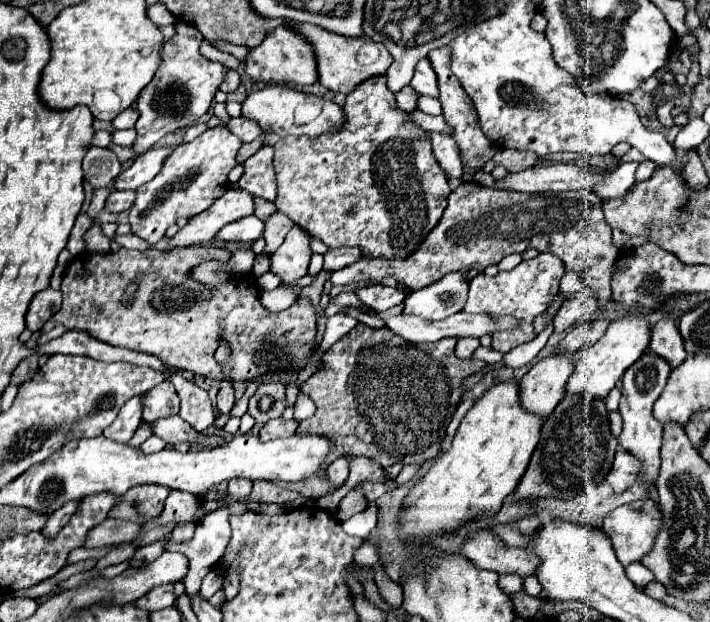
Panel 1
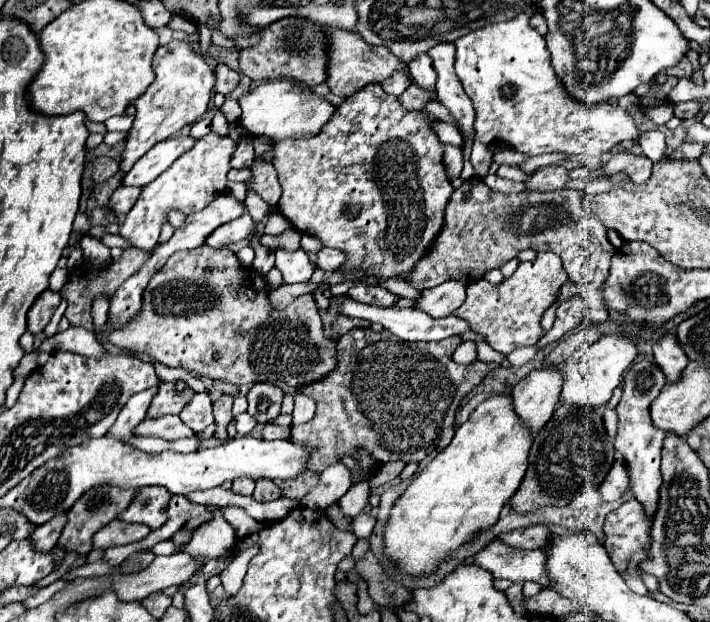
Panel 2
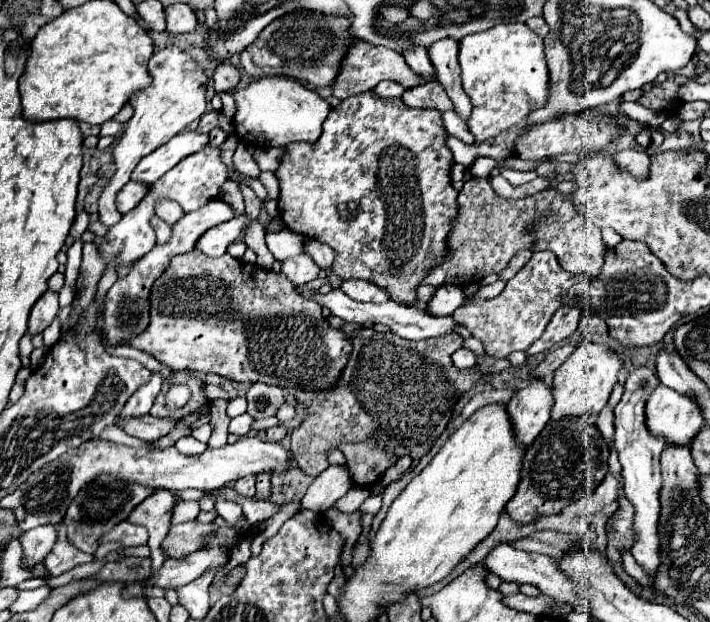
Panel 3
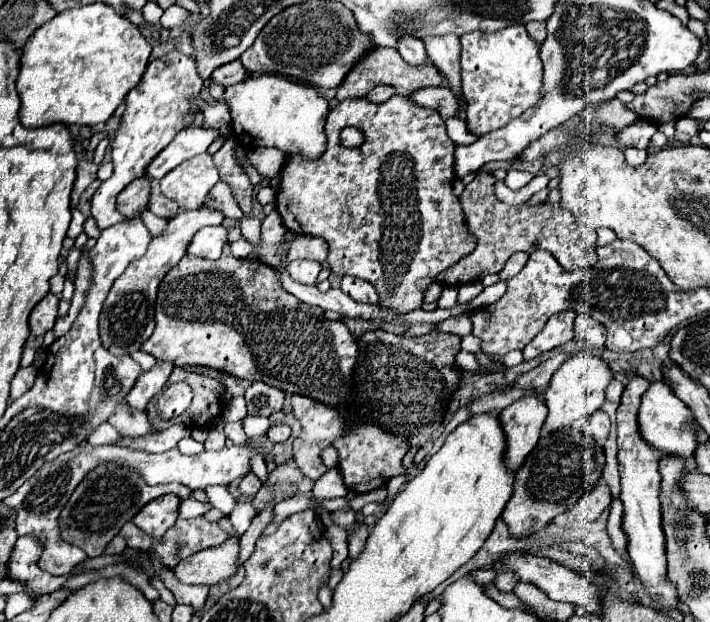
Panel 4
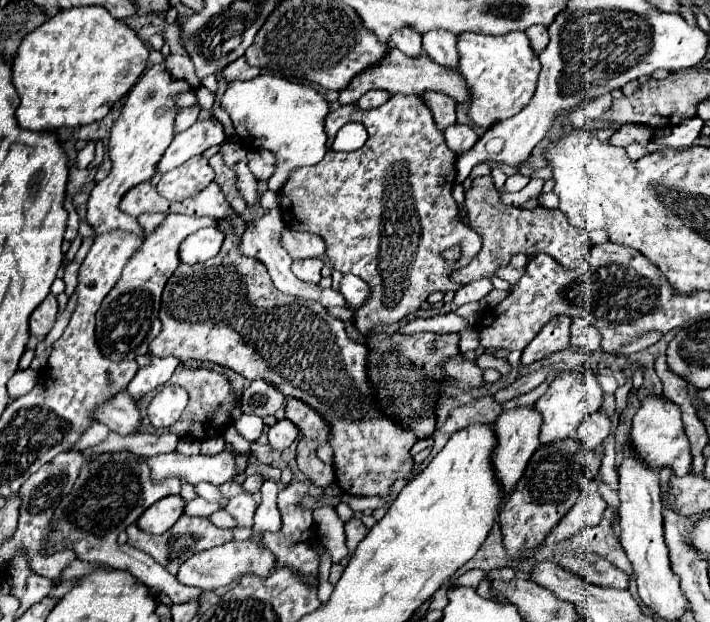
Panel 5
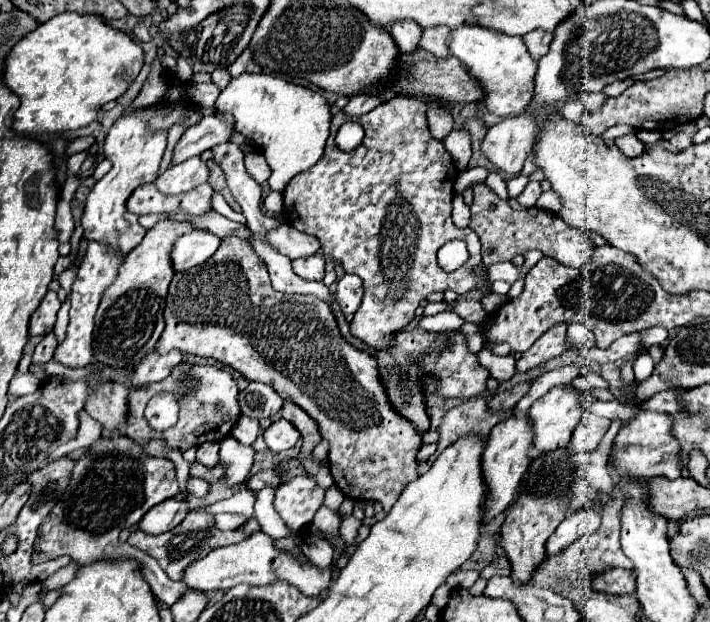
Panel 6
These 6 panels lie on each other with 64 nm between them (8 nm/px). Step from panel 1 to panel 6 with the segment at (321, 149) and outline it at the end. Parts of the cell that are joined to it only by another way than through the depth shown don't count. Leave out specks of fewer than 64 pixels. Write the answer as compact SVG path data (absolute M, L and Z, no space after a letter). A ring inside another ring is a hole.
M394 96L358 118L350 118L342 112L334 114L324 156L312 168L296 174L284 190L286 222L300 232L316 236L326 258L338 262L344 272L362 278L364 298L350 322L350 334L374 350L390 350L390 346L394 346L394 336L414 320L414 310L430 292L450 288L456 294L468 294L482 286L486 288L484 294L492 292L492 282L486 270L480 268L480 238L472 230L460 230L452 224L452 176L456 178L458 170L444 144L432 138L426 108L426 102L416 96ZM344 122L358 122L366 132L362 144L350 152L340 150L334 142L336 132ZM450 240L464 240L470 258L462 268L446 274L436 262L436 252Z

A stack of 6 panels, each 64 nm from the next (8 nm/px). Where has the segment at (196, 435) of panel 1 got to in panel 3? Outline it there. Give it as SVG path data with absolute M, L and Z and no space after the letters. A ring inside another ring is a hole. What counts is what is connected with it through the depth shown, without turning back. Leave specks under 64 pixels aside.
M144 414L144 416L138 416L138 418L116 418L116 424L128 434L128 436L134 436L134 438L140 438L140 440L146 440L146 442L152 442L152 440L158 440L162 436L166 436L172 428L174 428L174 420L160 420L160 418L154 418L150 414Z

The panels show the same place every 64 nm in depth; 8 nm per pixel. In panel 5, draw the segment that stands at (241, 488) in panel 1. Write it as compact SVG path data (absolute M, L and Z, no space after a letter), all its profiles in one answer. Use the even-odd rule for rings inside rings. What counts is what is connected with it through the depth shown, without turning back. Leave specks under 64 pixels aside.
M254 474L254 476L248 476L246 480L244 480L244 484L242 484L242 488L246 490L246 492L250 492L250 494L254 494L254 492L258 492L260 490L260 486L264 484L264 476L262 474Z

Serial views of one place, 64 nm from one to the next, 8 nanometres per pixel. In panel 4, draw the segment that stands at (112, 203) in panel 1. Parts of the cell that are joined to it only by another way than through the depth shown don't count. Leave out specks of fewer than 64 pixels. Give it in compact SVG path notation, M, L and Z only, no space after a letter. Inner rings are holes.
M138 178L138 182L132 182L122 190L118 196L118 210L126 216L136 216L150 206L150 180Z

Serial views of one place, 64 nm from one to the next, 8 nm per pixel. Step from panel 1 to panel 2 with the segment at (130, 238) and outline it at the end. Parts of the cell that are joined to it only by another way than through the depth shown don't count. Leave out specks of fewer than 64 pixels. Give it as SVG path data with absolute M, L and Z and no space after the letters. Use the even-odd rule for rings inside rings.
M106 234L101 240L109 248L119 247L121 249L126 249L131 247L128 240L118 234Z

